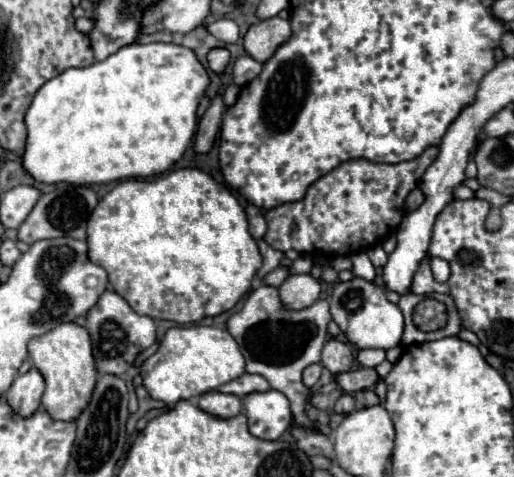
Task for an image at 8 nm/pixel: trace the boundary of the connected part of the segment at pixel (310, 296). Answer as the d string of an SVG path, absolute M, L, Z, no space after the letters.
M288 275L278 287L278 297L284 309L300 311L310 307L320 295L320 283L310 275Z

